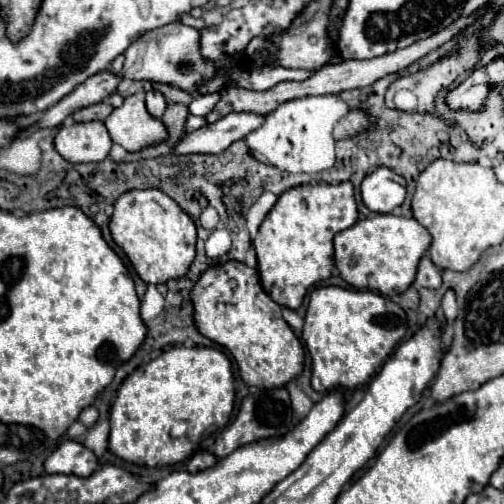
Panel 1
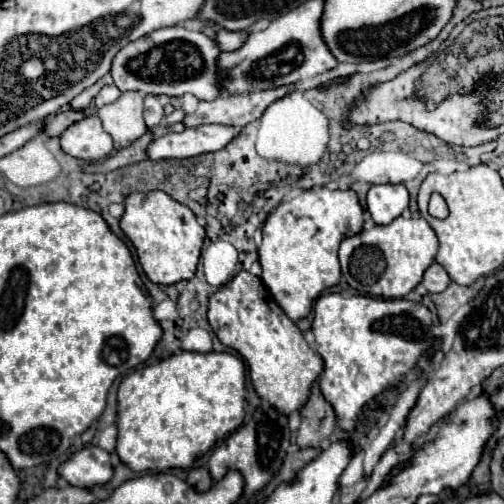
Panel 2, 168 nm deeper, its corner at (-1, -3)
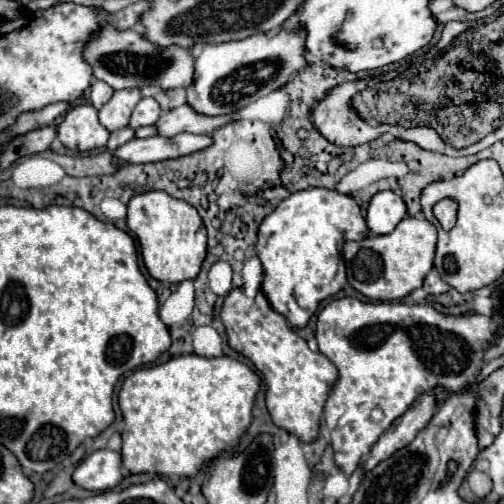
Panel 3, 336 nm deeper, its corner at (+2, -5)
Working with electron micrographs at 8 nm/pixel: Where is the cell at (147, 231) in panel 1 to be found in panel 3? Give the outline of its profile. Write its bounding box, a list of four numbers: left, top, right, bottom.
[126,191,206,285]

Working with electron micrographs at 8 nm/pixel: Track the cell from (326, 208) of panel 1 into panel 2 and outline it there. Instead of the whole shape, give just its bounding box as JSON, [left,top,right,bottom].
[259,187,363,321]

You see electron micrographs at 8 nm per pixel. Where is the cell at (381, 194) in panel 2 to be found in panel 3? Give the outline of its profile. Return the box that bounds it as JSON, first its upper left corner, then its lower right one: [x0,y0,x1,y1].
[366,191,406,235]

